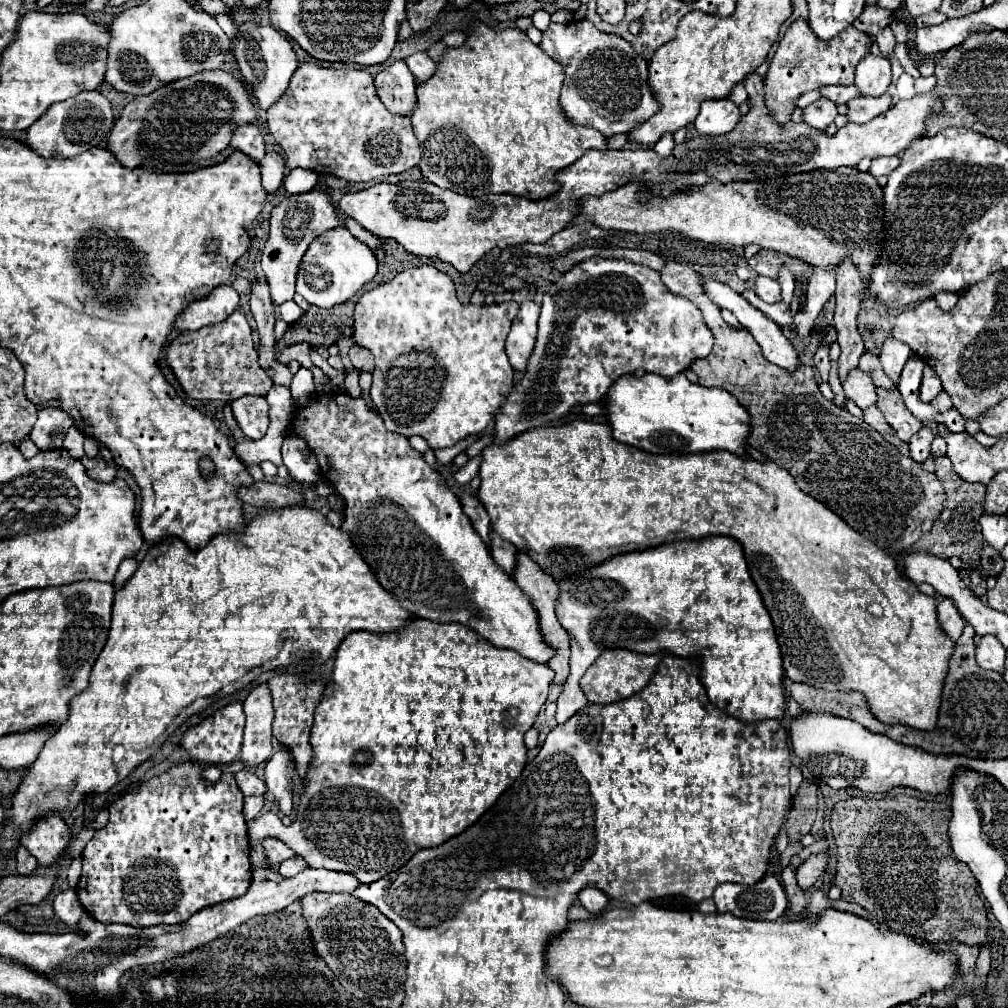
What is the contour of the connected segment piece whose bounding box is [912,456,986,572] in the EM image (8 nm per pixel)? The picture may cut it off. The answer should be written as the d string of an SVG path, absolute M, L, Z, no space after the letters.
M932 456L936 464L936 476L940 484L944 486L946 492L946 502L944 510L940 512L940 518L936 518L932 530L924 534L916 546L912 546L912 552L926 552L932 556L938 556L942 560L948 560L952 556L958 556L962 562L962 572L968 572L970 568L978 566L980 560L980 550L984 548L984 538L980 534L980 516L984 514L984 494L986 486L984 484L970 484L962 480L954 470L948 460L948 456Z

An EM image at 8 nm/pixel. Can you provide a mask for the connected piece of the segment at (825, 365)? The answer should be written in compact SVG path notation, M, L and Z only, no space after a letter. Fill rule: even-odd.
M821 343L814 355L814 365L819 371L824 370L824 375L828 375L831 363L829 359L829 345Z

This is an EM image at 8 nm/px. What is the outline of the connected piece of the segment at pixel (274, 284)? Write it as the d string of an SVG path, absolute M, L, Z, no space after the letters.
M310 190L306 194L288 196L272 210L270 236L268 236L264 252L262 252L262 270L266 274L274 304L292 300L292 296L296 292L298 264L300 264L302 256L306 254L308 246L312 244L314 238L318 238L320 234L324 234L328 230L334 230L338 224L340 222L338 222L336 208L330 204L328 196L320 190Z

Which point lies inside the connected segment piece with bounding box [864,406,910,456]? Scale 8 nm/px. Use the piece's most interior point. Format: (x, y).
(872, 415)

